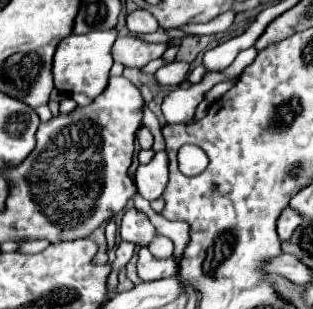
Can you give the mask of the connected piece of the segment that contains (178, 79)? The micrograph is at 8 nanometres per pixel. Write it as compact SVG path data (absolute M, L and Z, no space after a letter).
M174 61L174 63L170 63L170 65L162 67L162 69L158 69L158 71L154 73L154 79L156 79L160 85L176 87L176 85L180 85L180 83L186 79L188 71L190 71L190 65L188 65L188 63Z

